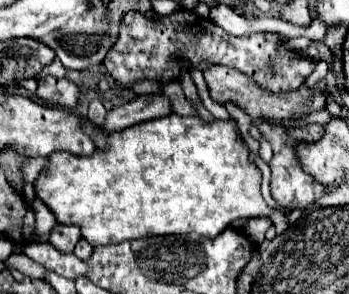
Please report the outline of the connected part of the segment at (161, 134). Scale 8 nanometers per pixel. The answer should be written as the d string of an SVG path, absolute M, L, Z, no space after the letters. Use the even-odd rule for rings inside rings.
M167 114L163 118L155 118L149 122L141 122L135 126L129 126L125 130L119 132L111 132L107 138L107 148L105 150L95 150L91 156L73 156L73 154L65 154L65 152L57 152L49 156L49 162L45 164L45 168L41 170L41 176L35 180L35 196L53 212L53 216L57 218L59 224L67 224L67 226L79 226L81 228L81 236L83 240L87 240L93 248L97 246L109 246L109 244L121 244L121 242L129 242L129 240L137 240L137 238L147 238L147 236L167 236L167 234L187 234L187 232L197 232L201 236L213 238L217 236L225 226L229 226L233 220L239 218L255 218L255 216L265 216L270 218L276 228L277 235L286 231L290 224L286 216L281 212L269 208L261 196L261 172L257 170L255 164L249 162L249 150L243 146L241 138L239 138L239 130L235 120L213 120L213 122L205 122L201 118L183 118L177 114Z

